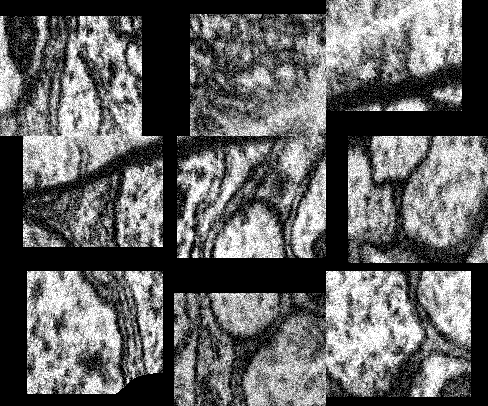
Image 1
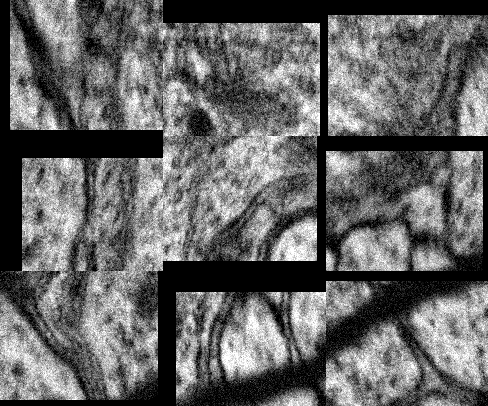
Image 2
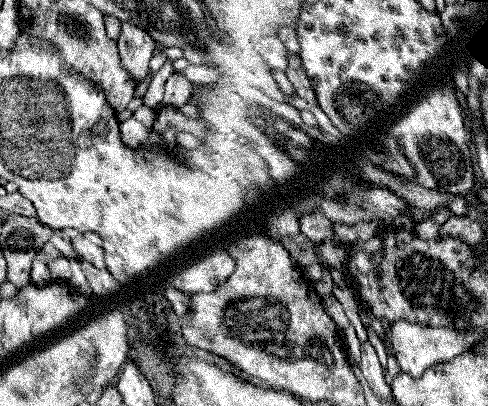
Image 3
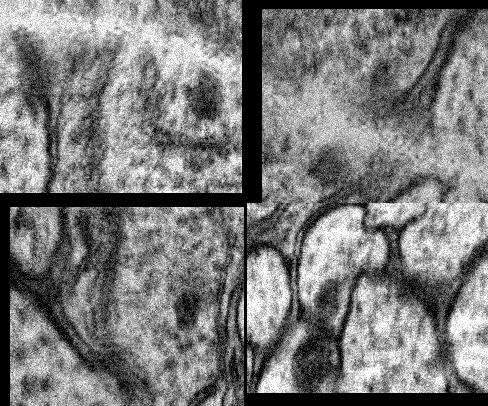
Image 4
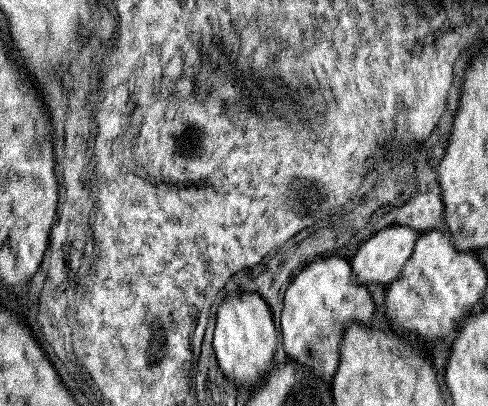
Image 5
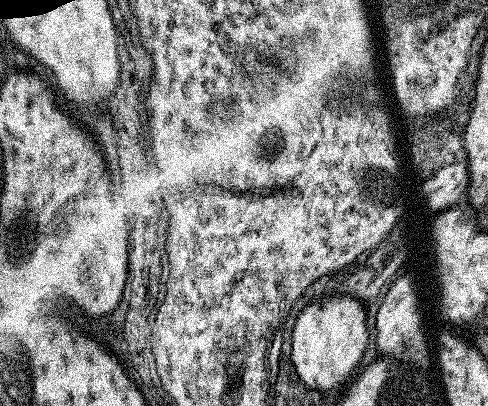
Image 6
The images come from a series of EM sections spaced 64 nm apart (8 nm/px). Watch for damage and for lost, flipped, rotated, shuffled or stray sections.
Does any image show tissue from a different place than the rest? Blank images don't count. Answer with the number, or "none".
3

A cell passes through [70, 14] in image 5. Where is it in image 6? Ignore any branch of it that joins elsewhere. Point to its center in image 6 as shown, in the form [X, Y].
[64, 23]

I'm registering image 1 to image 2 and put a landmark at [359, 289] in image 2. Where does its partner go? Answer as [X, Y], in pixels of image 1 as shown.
[382, 190]

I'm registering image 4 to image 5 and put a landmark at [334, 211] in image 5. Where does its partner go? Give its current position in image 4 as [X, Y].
[350, 177]

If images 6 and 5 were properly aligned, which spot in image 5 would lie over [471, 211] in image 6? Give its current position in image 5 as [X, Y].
[450, 234]

